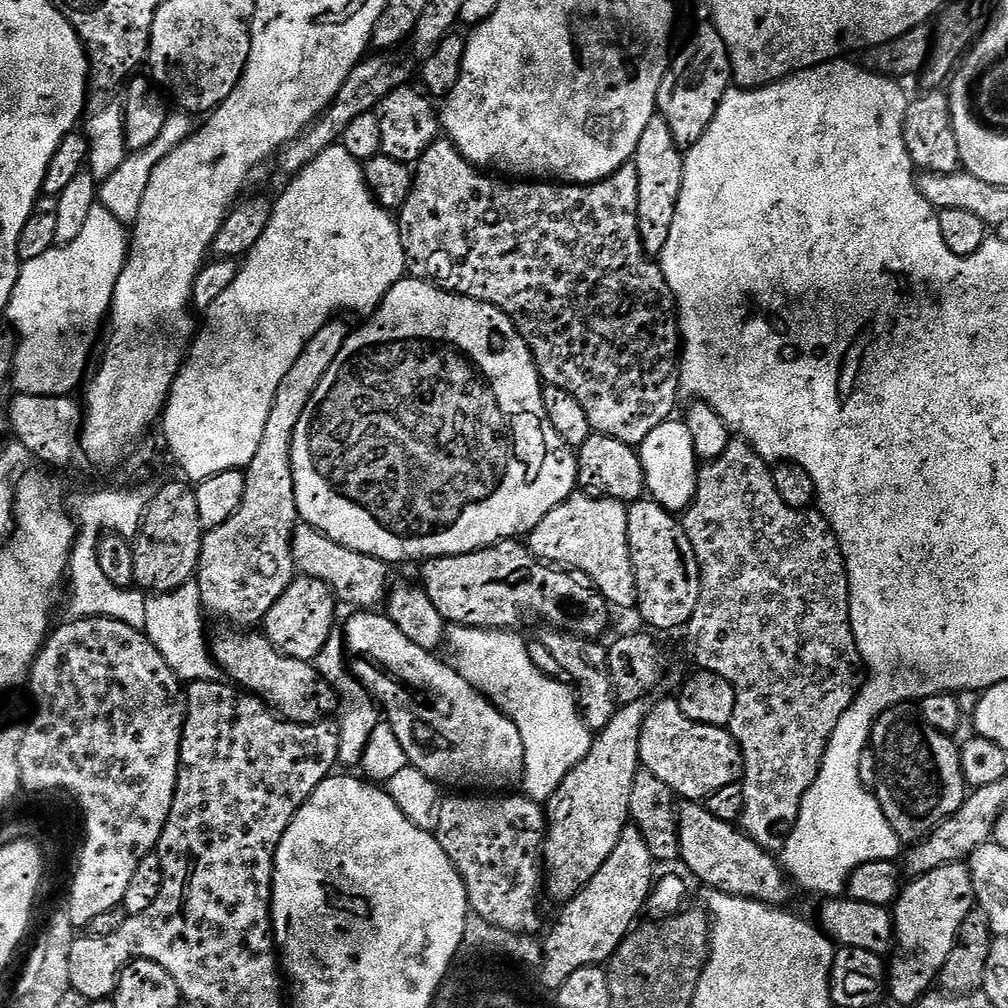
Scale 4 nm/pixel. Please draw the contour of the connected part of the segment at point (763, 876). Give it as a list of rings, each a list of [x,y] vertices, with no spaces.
[[[684,802],[679,805],[680,813],[680,860],[709,889],[725,892],[731,896],[745,896],[751,900],[760,900],[763,904],[783,905],[788,896],[786,873],[781,861],[773,853],[767,852],[758,842],[754,842],[736,824],[722,822],[714,818],[710,810],[700,802]]]

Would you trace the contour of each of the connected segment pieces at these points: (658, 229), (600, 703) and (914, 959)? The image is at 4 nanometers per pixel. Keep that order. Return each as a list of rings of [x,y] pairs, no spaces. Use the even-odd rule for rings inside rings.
[[[660,115],[652,116],[638,141],[634,163],[638,170],[640,237],[645,252],[653,258],[659,257],[660,251],[666,246],[666,238],[670,238],[670,226],[674,226],[674,214],[682,194],[684,157],[685,153],[674,142],[674,134],[670,134],[670,126],[666,126]]]
[[[548,630],[545,633],[542,642],[546,650],[550,650],[550,654],[554,654],[554,658],[565,667],[568,680],[574,685],[576,702],[580,705],[580,717],[584,719],[585,726],[594,734],[601,732],[614,718],[618,707],[614,682],[610,678],[608,648],[600,645],[599,639],[585,640],[584,637],[574,636],[571,632]]]
[[[967,863],[942,866],[938,870],[927,872],[925,876],[915,877],[911,882],[913,884],[903,885],[900,899],[894,905],[896,939],[890,959],[887,961],[888,991],[891,999],[894,998],[898,1003],[908,1006],[917,1004],[937,983],[946,958],[950,958],[950,950],[954,950],[962,922],[966,922],[966,914],[970,914],[976,904],[976,886]]]

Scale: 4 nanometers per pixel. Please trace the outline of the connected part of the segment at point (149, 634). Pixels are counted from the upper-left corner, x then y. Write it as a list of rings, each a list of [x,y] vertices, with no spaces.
[[[194,578],[173,591],[147,597],[145,636],[163,654],[166,664],[184,684],[225,679],[224,672],[212,658],[202,614],[204,615],[204,607],[201,602],[201,586]]]

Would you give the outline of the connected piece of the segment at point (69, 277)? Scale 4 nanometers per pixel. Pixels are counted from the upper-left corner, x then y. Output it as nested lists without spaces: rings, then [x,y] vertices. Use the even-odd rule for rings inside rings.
[[[98,202],[90,210],[90,218],[86,218],[86,226],[82,226],[82,234],[78,234],[74,242],[51,248],[39,258],[30,258],[21,263],[18,282],[12,291],[6,313],[7,319],[12,319],[11,327],[18,337],[10,380],[16,383],[15,391],[19,395],[66,396],[75,393],[76,387],[81,387],[88,359],[92,356],[92,347],[95,344],[97,347],[98,337],[109,319],[114,288],[118,286],[118,278],[124,263],[128,261],[129,247],[129,229],[118,222],[118,218],[104,204]]]

